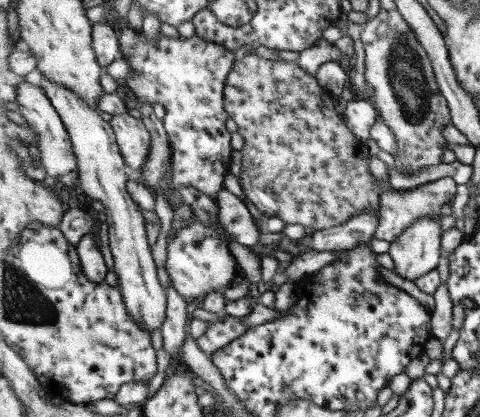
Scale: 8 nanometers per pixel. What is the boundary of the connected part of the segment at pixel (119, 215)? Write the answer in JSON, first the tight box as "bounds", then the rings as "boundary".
{"bounds":[35,74,168,334],"boundary":[[[37,74],[35,79],[46,91],[70,133],[79,162],[80,187],[87,196],[98,200],[105,207],[109,245],[120,283],[118,288],[124,296],[129,314],[137,323],[143,324],[149,334],[156,329],[162,330],[168,312],[168,292],[157,277],[159,267],[153,259],[151,245],[147,241],[145,217],[128,192],[127,171],[130,168],[121,153],[114,127],[101,117],[99,110],[93,110],[91,105],[85,103],[78,93],[47,79],[42,74]]]}

